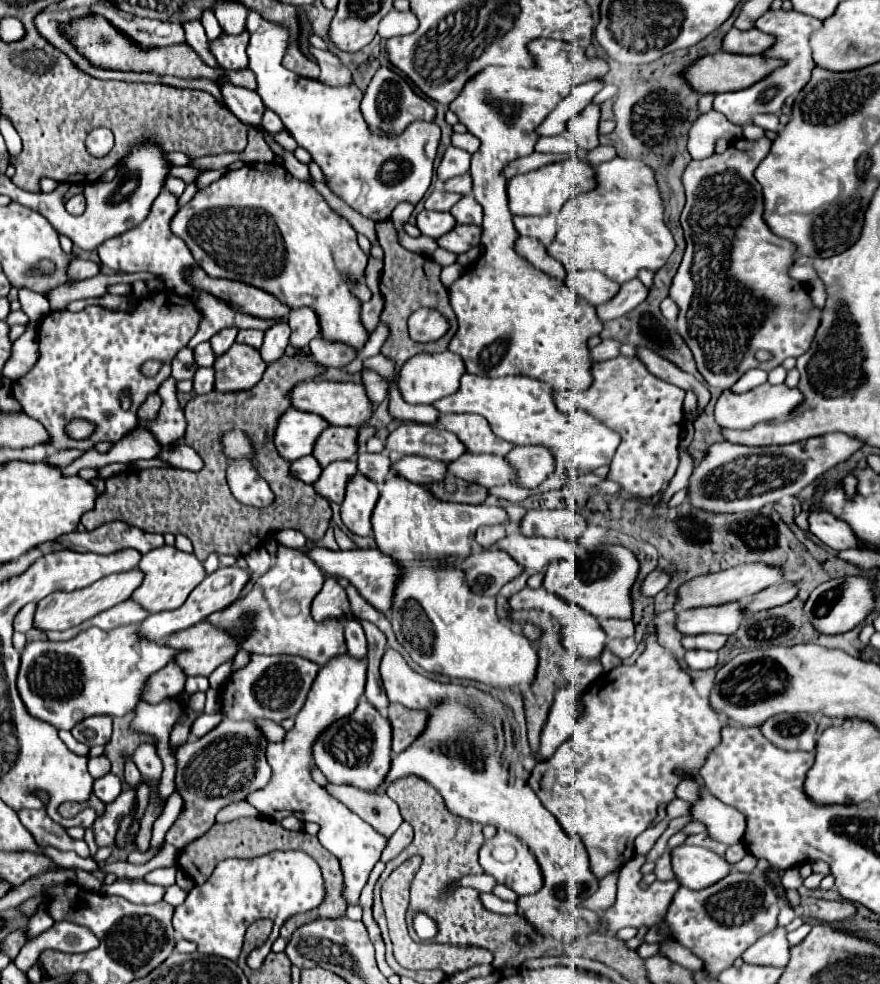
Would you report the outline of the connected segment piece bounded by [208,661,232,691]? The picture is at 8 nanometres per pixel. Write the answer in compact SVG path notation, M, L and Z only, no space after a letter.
M230 661L230 663L226 663L226 665L220 665L220 667L218 667L210 677L208 677L208 681L210 681L210 687L212 687L212 689L216 689L216 691L218 691L218 689L222 689L222 683L226 683L226 679L228 679L228 677L230 677L230 673L232 673L232 671L230 671L230 667L232 667L232 661Z

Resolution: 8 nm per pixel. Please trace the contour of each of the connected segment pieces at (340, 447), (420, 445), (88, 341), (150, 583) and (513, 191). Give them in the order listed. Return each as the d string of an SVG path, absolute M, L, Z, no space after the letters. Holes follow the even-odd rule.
M328 427L314 445L314 457L322 467L328 467L334 461L348 461L354 455L358 455L356 427Z
M408 423L392 431L386 439L386 449L400 451L404 455L422 455L446 463L466 453L466 447L454 433L420 423Z
M168 289L144 299L132 313L104 307L86 307L80 313L52 311L38 327L38 363L14 383L14 397L24 407L26 415L46 427L54 449L92 449L100 441L116 443L136 429L138 407L170 377L170 361L194 337L198 323L200 315L194 303ZM148 359L164 363L156 377L144 377L140 373L140 365ZM124 389L132 393L132 407L128 411L122 411L118 401ZM74 417L96 423L94 435L82 441L70 439L64 427Z
M158 547L150 553L146 553L140 563L138 569L144 571L144 583L134 591L132 599L142 603L142 607L150 613L158 613L158 611L166 611L166 609L178 609L186 597L194 591L196 585L202 583L202 579L206 577L204 565L202 561L196 559L194 553L184 553L176 547Z
M568 159L550 163L536 171L516 175L508 179L506 193L508 193L508 207L512 215L544 215L544 213L558 213L562 205L576 193L590 191L594 187L594 169L586 161Z

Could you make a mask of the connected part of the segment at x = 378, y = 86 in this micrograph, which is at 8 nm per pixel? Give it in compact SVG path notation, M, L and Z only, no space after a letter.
M380 67L364 93L362 115L370 125L370 131L374 131L376 135L394 137L394 135L402 135L402 129L406 129L414 121L434 121L436 111L430 101L418 97L410 89L410 85L406 83L404 77L400 77L400 73L396 73L390 67Z

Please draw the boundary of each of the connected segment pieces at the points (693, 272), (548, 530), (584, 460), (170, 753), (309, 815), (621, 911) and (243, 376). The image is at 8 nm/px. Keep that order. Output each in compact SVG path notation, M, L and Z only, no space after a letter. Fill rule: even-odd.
M768 137L756 141L736 139L720 155L712 155L702 161L690 161L682 175L686 207L682 211L680 223L688 247L672 281L670 299L680 307L678 333L692 349L700 375L710 387L720 391L730 389L746 371L754 367L772 371L786 357L800 357L806 353L822 319L822 309L812 303L808 287L788 275L796 259L794 243L774 235L762 219L762 187L754 179L754 169L768 155L770 145L772 141ZM758 349L772 351L774 359L768 363L758 363L754 359Z
M542 509L528 511L518 525L518 531L526 537L554 537L554 539L578 539L586 529L586 521L572 509Z
M462 375L460 389L434 403L440 413L478 413L486 417L492 431L514 445L546 445L554 451L560 467L594 471L602 465L610 465L614 451L618 449L620 435L602 421L592 419L586 411L574 409L568 415L556 409L554 387L526 375L508 377L482 377L482 375Z
M178 697L172 699L162 699L162 703L146 703L140 701L134 719L130 723L130 729L134 733L144 733L152 737L152 743L164 763L164 775L162 783L158 789L158 795L162 799L168 799L176 787L174 787L174 777L176 777L176 749L170 743L170 733L174 725L180 721L180 715L184 713L184 705Z
M340 655L332 659L328 665L324 665L310 689L310 695L302 707L302 711L296 715L296 725L286 733L286 739L280 743L268 743L266 745L266 761L270 763L274 775L270 783L264 789L252 791L246 801L258 809L266 819L282 821L290 813L300 819L302 823L310 821L320 827L318 839L322 847L326 847L332 855L338 855L344 881L346 881L346 901L350 905L358 903L360 891L368 881L368 875L376 861L380 859L380 853L386 847L386 837L382 839L380 833L376 833L366 821L362 821L354 811L350 811L344 803L334 799L326 789L322 789L312 779L312 745L314 739L320 735L320 731L330 727L330 723L336 723L344 715L350 715L354 707L358 705L366 683L366 659L354 659L350 655Z
M636 855L630 863L626 863L622 867L622 873L620 873L620 887L618 887L618 895L616 895L616 903L612 909L608 909L604 915L602 915L602 929L608 929L610 931L618 931L622 927L652 927L656 923L660 923L670 907L670 899L674 897L674 893L680 889L680 883L676 879L672 881L654 881L650 887L642 887L640 881L642 881L642 863L640 863L640 857L642 855Z
M234 343L226 353L216 359L214 369L216 391L246 391L262 379L266 363L254 347Z

